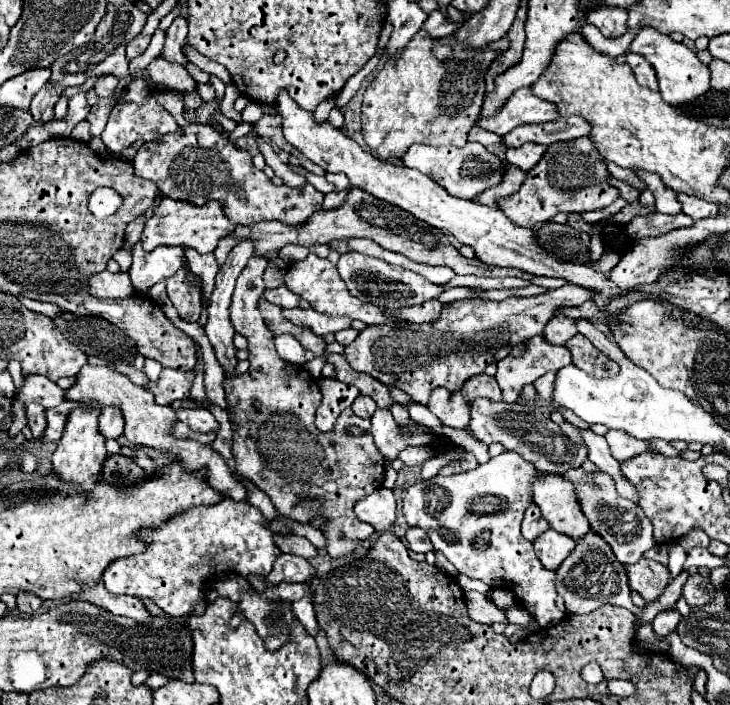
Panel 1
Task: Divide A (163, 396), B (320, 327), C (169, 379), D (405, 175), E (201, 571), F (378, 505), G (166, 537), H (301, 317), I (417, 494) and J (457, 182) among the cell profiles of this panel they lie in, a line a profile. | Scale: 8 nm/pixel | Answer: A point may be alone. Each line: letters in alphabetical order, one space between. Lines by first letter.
A C
B H
D
E G
F
I
J

